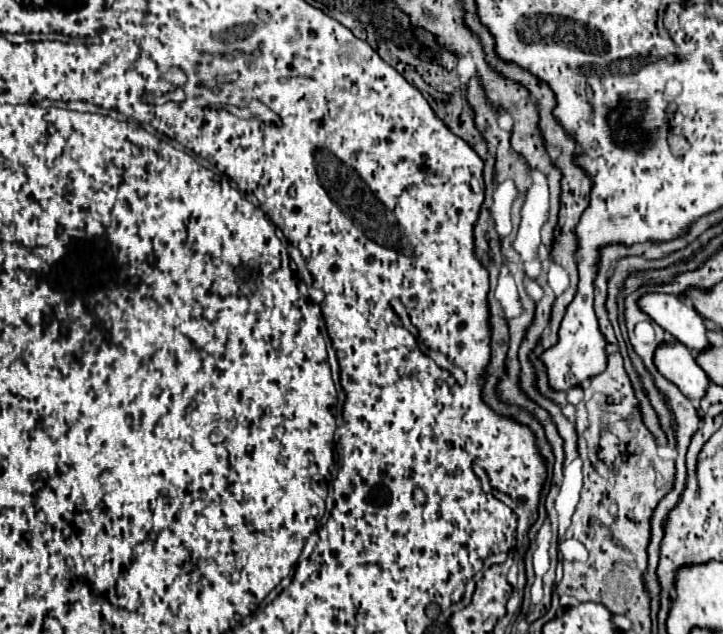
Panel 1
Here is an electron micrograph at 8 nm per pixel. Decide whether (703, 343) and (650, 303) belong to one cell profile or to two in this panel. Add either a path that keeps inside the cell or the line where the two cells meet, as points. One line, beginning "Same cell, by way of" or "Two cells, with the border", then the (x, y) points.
Same cell, by way of (677, 323)

